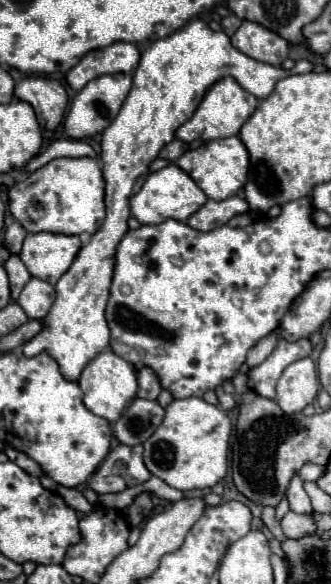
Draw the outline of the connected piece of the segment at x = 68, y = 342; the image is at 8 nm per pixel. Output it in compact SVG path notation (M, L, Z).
M191 19L173 35L153 41L141 55L141 63L133 75L133 87L123 101L119 115L103 131L101 163L103 179L107 183L107 217L91 241L81 247L69 271L55 283L55 303L51 305L49 315L43 319L41 333L23 345L23 355L35 357L39 353L47 353L57 361L67 381L77 381L85 365L109 345L105 305L109 299L115 247L127 233L127 219L131 215L129 199L145 183L149 175L149 163L169 141L173 141L177 127L191 119L213 83L223 77L233 77L245 91L257 99L265 99L273 91L277 79L297 73L305 74L312 69L312 63L305 59L296 61L290 70L255 61L237 51L223 31L213 31L203 19Z

